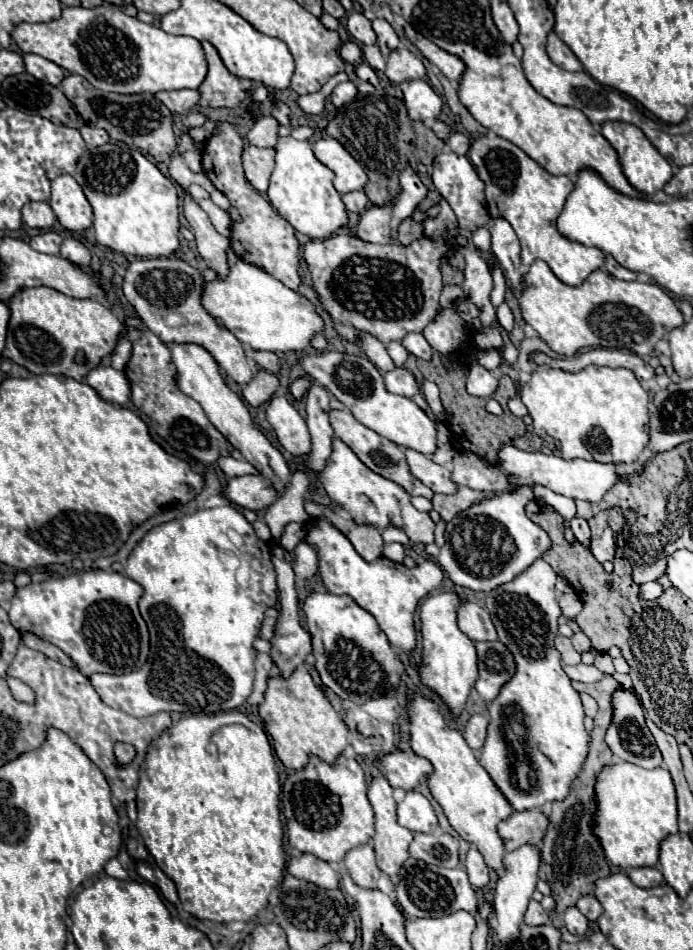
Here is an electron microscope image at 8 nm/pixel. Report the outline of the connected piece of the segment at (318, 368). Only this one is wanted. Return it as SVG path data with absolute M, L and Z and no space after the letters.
M323 352L317 356L303 356L301 364L313 380L323 384L337 400L341 400L349 412L367 428L379 436L403 446L417 450L425 456L431 456L437 450L435 422L411 400L405 396L389 394L383 386L379 370L361 354L343 354L343 352Z

